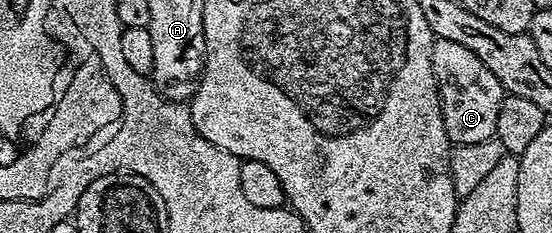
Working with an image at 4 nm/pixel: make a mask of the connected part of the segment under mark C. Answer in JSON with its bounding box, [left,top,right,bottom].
[431,39,507,145]

